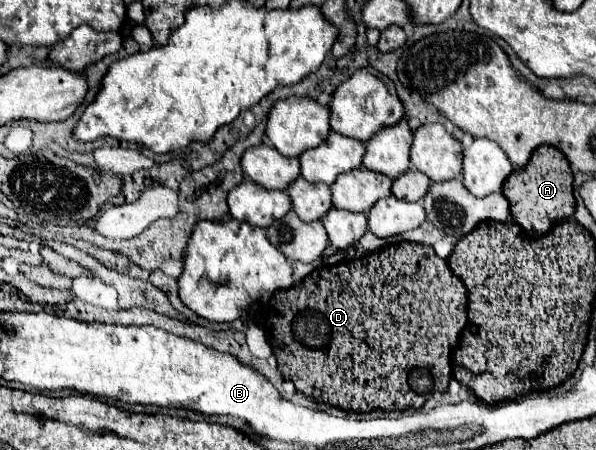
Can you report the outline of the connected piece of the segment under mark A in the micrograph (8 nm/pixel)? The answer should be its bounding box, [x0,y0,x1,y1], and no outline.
[502,146,574,236]

